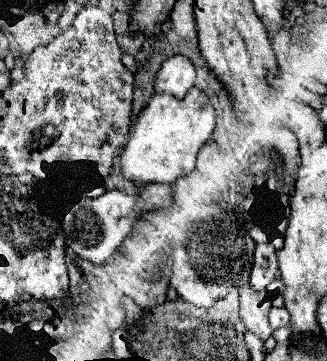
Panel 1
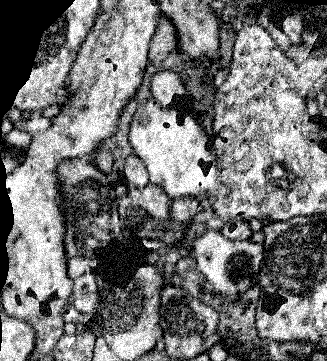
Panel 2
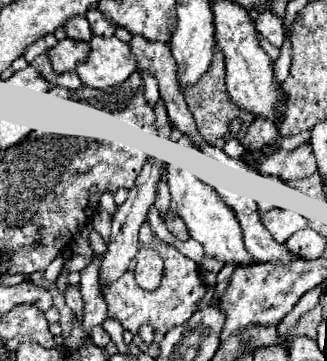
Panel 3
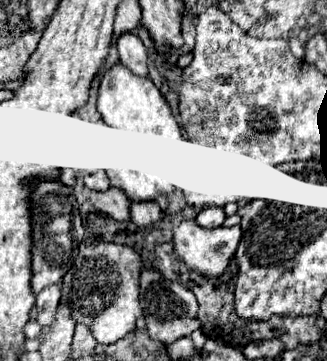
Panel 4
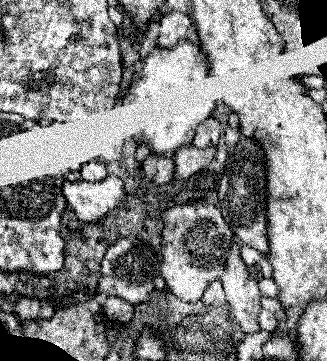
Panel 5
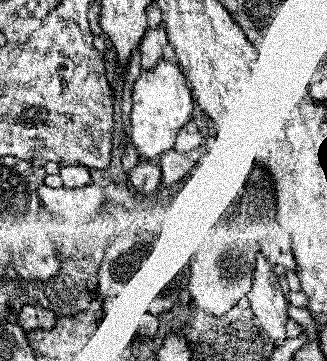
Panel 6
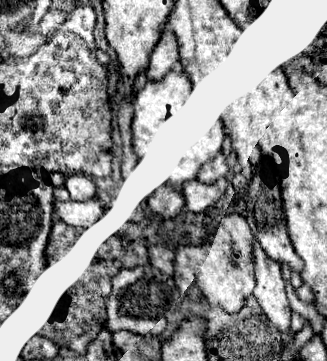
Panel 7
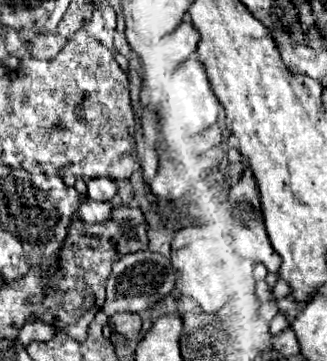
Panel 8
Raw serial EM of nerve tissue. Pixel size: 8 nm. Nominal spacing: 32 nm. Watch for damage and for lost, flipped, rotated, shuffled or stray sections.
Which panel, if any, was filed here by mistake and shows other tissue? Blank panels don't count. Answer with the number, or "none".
3

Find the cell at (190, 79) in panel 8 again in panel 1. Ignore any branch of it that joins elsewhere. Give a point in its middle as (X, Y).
(169, 130)

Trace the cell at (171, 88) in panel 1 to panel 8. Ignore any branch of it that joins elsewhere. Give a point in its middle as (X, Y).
(179, 45)

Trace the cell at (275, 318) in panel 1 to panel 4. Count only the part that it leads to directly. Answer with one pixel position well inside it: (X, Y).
(30, 360)

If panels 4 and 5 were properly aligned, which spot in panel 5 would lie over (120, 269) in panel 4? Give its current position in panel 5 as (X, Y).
(180, 228)

